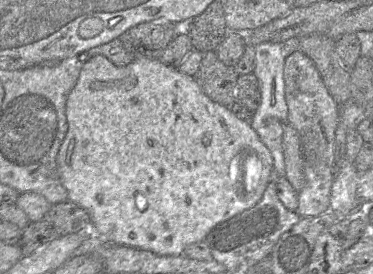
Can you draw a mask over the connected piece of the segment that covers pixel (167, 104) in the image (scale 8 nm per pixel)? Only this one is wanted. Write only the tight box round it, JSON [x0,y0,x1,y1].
[57,55,273,256]

